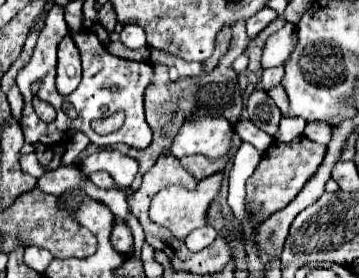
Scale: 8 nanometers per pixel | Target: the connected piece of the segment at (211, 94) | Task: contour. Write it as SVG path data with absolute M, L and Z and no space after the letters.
M238 21L232 25L232 43L228 53L220 59L218 67L208 73L208 75L200 75L194 79L178 79L178 81L170 81L168 79L168 67L166 65L158 65L152 63L154 67L154 79L152 83L146 87L144 91L144 107L146 107L146 121L152 127L154 139L152 145L144 151L126 147L126 145L114 145L112 149L122 151L122 155L134 157L138 161L138 167L152 167L154 161L158 159L158 155L164 149L170 149L172 145L172 137L180 131L180 125L184 123L184 119L190 117L190 113L194 111L196 105L200 105L202 113L210 113L210 115L224 115L230 123L236 123L236 119L242 113L242 95L240 95L240 87L238 87L238 75L232 71L232 63L238 55L244 53L248 45L248 35L246 35L246 21Z

